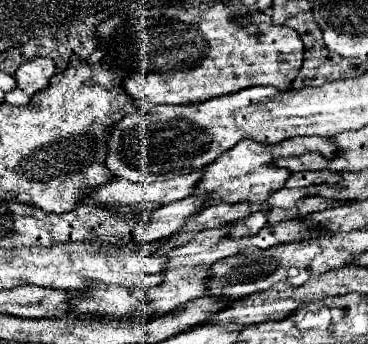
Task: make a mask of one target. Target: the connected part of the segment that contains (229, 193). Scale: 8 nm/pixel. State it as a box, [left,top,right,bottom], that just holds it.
[195,136,335,204]

